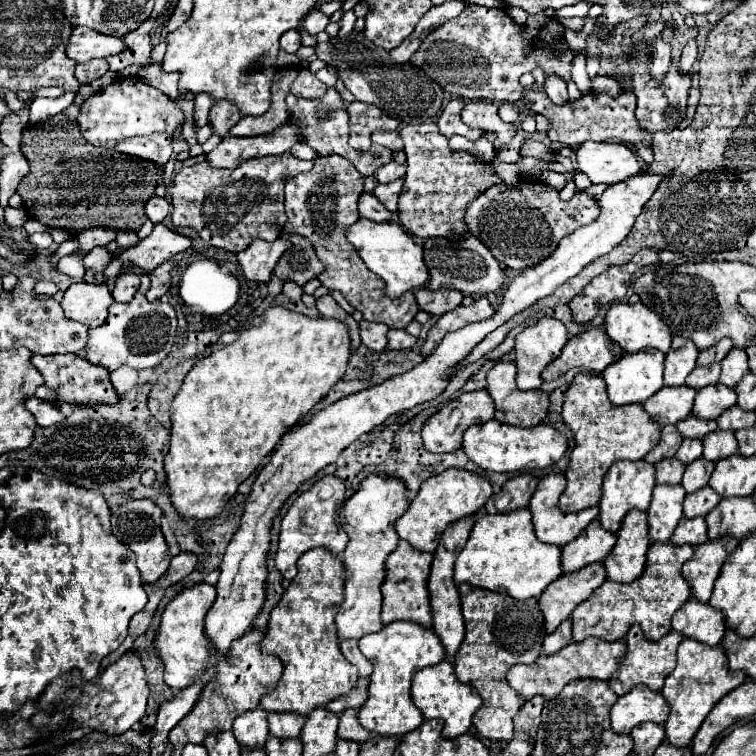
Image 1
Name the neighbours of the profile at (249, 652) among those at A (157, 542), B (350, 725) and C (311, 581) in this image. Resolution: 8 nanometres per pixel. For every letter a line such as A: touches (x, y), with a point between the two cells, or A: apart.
A: apart
B: apart
C: touches (281, 663)

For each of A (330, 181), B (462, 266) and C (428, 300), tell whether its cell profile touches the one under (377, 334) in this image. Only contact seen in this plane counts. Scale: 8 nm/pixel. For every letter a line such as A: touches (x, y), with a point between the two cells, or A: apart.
A: touches (377, 322)
B: apart
C: apart

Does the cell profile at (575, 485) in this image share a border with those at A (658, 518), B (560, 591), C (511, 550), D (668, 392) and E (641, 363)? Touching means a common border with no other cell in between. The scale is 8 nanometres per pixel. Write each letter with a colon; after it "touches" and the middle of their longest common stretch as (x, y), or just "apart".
A: apart
B: apart
C: apart
D: touches (650, 416)
E: touches (609, 398)

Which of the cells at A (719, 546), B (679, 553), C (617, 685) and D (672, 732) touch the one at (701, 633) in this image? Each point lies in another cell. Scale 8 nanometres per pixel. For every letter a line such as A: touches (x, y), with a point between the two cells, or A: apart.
A: touches (699, 600)
B: touches (676, 611)
C: touches (678, 632)
D: touches (701, 642)

